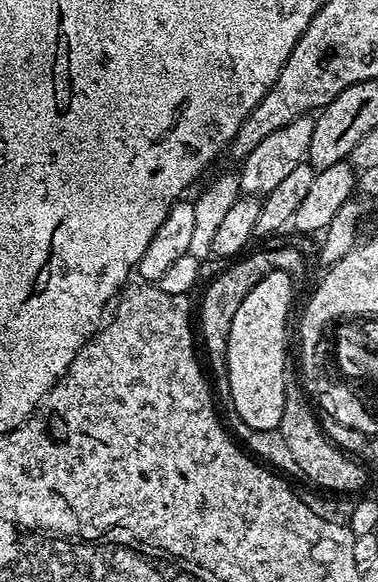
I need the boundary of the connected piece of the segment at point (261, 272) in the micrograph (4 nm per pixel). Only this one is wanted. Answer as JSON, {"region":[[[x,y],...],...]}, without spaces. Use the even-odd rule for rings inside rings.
{"region":[[[269,247],[266,251],[253,251],[242,254],[236,261],[230,262],[226,271],[221,271],[205,287],[201,295],[201,308],[196,308],[195,319],[199,324],[199,339],[205,342],[204,354],[207,356],[207,363],[217,363],[217,351],[221,347],[227,349],[227,341],[231,333],[231,321],[235,321],[235,312],[239,305],[243,305],[243,297],[267,277],[267,273],[278,270],[284,259],[293,259],[297,251],[293,247]],[[198,319],[198,320],[197,320]],[[201,322],[201,327],[200,323]]]}

